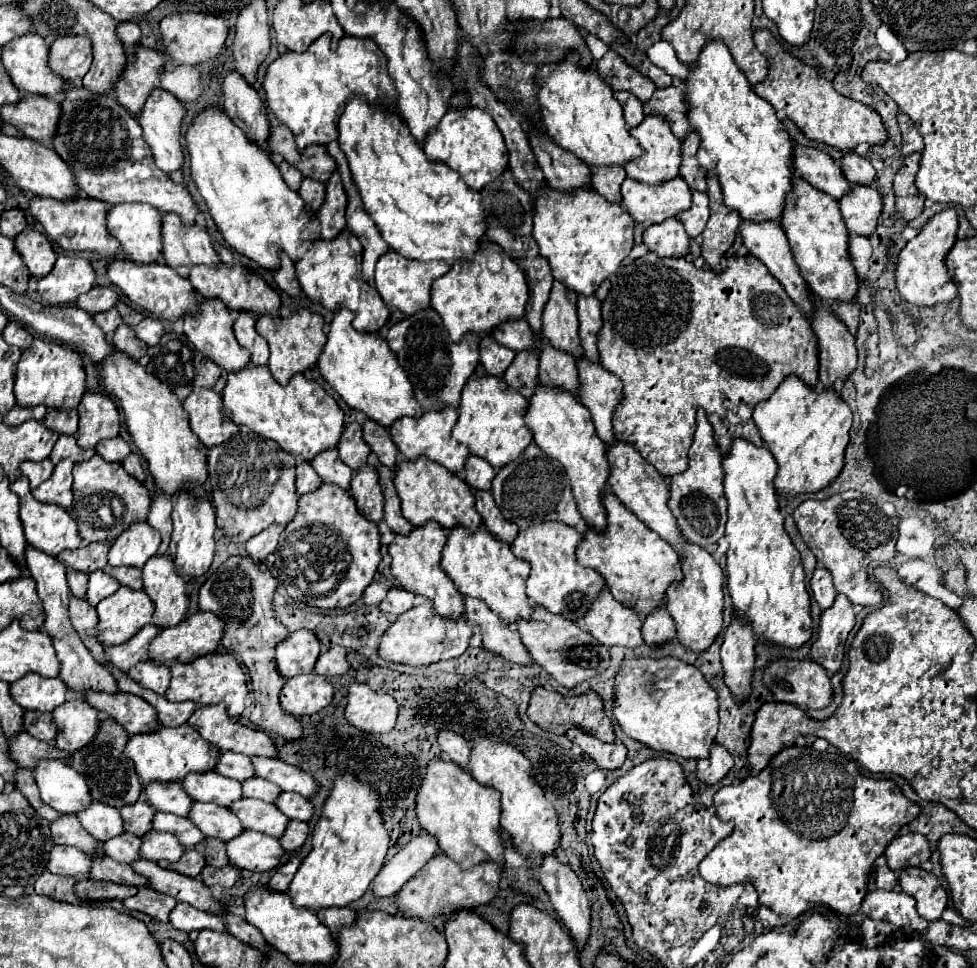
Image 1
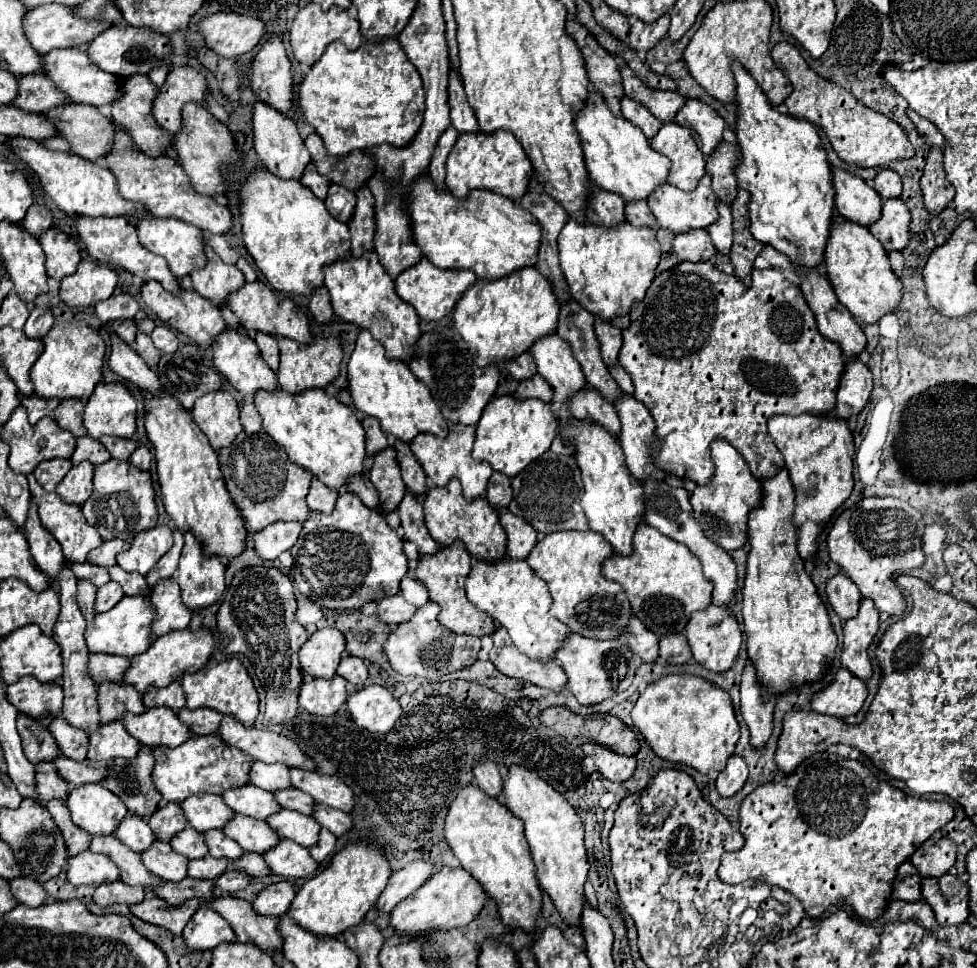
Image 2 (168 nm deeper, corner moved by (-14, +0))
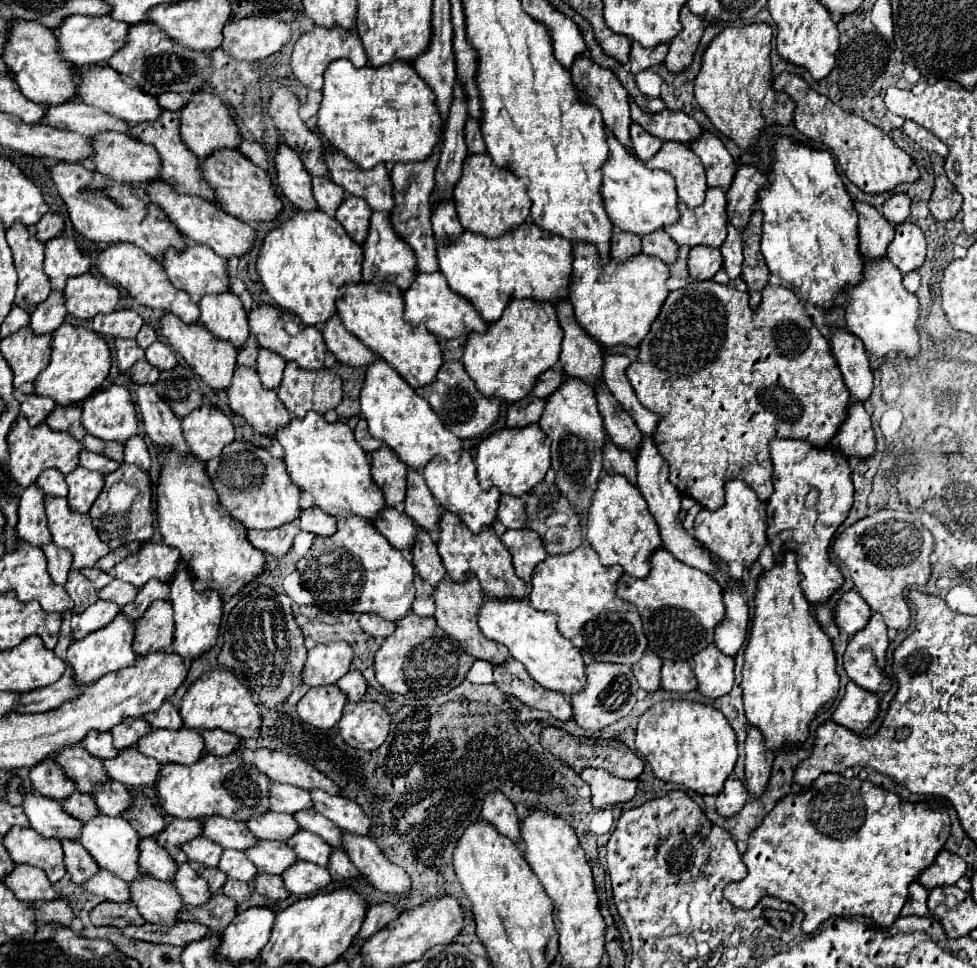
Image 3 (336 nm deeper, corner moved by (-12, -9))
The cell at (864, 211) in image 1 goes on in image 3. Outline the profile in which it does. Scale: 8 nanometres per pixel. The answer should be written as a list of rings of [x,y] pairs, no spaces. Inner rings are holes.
[[[902,223],[896,227],[896,237],[888,245],[888,255],[886,255],[902,275],[916,271],[924,259],[926,259],[926,239],[920,227],[914,223]]]

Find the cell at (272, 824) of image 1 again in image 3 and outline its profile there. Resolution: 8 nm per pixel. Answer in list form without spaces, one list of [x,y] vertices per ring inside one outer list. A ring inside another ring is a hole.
[[[302,829],[302,831],[298,831],[298,833],[288,841],[288,845],[296,851],[298,859],[316,863],[316,865],[320,865],[320,867],[326,867],[326,865],[328,865],[332,847],[330,847],[324,839],[316,837],[314,833]]]

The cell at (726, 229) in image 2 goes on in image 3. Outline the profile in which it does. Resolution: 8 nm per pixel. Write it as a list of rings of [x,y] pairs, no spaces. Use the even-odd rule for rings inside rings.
[[[728,225],[728,237],[724,241],[724,247],[720,247],[722,255],[724,255],[724,269],[728,273],[730,279],[740,277],[742,273],[742,239],[740,239],[740,231],[736,231],[732,225]]]

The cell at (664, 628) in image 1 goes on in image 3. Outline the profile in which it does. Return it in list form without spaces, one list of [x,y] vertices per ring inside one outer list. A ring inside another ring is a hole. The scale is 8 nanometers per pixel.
[[[664,661],[662,665],[662,687],[666,691],[676,691],[676,693],[688,693],[698,687],[694,671],[688,663],[668,663]]]

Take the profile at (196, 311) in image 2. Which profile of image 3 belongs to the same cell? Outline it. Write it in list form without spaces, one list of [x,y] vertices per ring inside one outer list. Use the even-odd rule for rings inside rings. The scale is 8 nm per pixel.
[[[164,315],[162,317],[162,333],[168,339],[168,343],[174,347],[176,353],[180,353],[184,357],[184,361],[202,377],[202,381],[214,389],[214,391],[226,391],[232,383],[232,375],[236,369],[236,349],[230,343],[218,341],[212,337],[210,331],[206,331],[200,323],[196,325],[186,325],[180,319],[172,317],[172,315]]]

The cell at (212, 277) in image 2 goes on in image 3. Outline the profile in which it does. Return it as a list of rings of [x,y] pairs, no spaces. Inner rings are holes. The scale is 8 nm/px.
[[[234,293],[204,295],[200,301],[200,323],[220,341],[228,341],[236,349],[248,339],[248,319],[240,299]]]

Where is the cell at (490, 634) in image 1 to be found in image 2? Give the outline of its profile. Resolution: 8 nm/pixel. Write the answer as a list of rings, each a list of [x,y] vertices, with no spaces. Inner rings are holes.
[[[498,626],[492,638],[494,638],[494,648],[490,650],[488,656],[502,674],[512,678],[522,678],[526,682],[532,682],[556,692],[566,684],[566,674],[554,660],[540,662],[516,650],[504,626]]]

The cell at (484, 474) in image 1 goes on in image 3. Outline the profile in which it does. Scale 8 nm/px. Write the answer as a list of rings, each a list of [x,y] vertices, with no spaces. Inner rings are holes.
[[[502,495],[500,499],[500,515],[498,521],[506,529],[524,529],[526,527],[526,515],[524,515],[524,501],[522,499],[512,499],[510,495]]]

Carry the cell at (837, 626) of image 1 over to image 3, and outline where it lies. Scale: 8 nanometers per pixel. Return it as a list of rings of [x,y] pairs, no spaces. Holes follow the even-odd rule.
[[[874,613],[868,625],[858,631],[844,653],[844,669],[848,677],[872,693],[886,693],[892,683],[886,683],[884,665],[888,649],[888,631],[880,613]]]

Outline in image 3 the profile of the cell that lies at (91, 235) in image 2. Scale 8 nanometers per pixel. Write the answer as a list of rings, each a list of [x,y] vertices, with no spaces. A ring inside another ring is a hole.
[[[118,243],[118,245],[108,247],[106,251],[102,251],[98,255],[98,269],[110,283],[124,287],[140,305],[160,309],[164,313],[172,313],[172,315],[180,317],[184,323],[200,321],[198,303],[188,293],[176,289],[170,283],[164,267],[158,261],[154,261],[152,257],[148,257],[144,251],[140,251],[140,247],[136,247],[132,243]]]

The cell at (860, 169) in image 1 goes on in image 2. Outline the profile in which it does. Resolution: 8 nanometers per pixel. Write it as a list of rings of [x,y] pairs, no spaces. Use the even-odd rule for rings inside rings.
[[[880,168],[876,178],[872,180],[872,188],[880,194],[882,200],[886,198],[898,198],[900,192],[902,192],[902,180],[900,176],[894,172],[894,170],[888,170],[888,168]]]

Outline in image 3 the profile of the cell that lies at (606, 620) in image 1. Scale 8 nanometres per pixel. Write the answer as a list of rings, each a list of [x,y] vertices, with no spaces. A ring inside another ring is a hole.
[[[646,651],[644,659],[640,659],[640,663],[636,663],[634,667],[634,677],[640,689],[644,689],[646,693],[660,689],[660,669],[662,669],[662,659]]]

